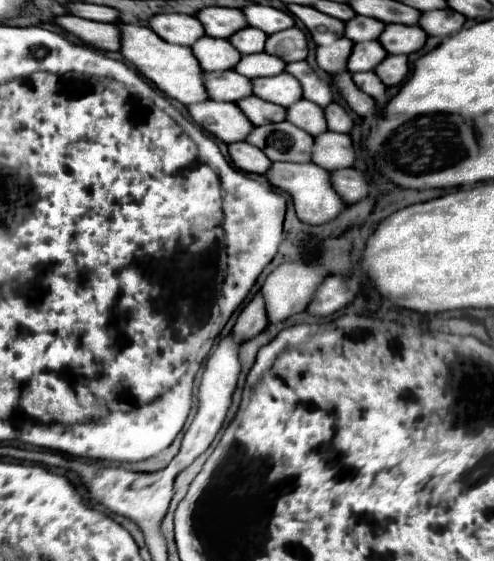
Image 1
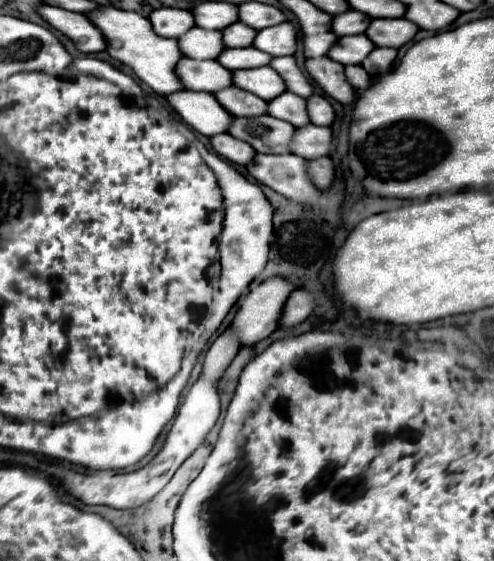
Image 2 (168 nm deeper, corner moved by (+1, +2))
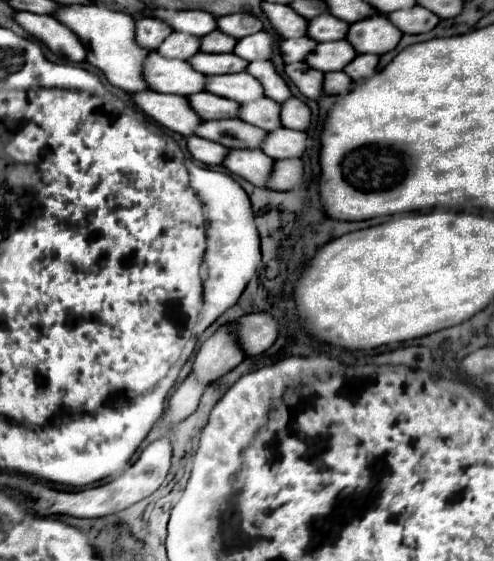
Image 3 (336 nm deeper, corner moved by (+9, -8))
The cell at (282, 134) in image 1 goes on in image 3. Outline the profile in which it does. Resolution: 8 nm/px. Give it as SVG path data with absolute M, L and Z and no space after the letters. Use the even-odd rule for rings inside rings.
M220 119L220 121L204 121L196 135L216 141L228 149L260 149L268 131L244 123L242 119Z

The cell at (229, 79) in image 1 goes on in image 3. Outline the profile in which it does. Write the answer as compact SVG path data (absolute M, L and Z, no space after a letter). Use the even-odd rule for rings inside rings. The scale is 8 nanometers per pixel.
M152 51L144 63L144 79L158 93L194 95L204 91L204 75L194 71L190 63L166 59L158 51Z

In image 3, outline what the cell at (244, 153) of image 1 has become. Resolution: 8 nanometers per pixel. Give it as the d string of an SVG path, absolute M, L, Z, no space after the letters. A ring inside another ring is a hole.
M188 137L188 149L192 157L204 165L222 165L224 157L228 155L226 147L220 147L220 143L202 139L202 137Z

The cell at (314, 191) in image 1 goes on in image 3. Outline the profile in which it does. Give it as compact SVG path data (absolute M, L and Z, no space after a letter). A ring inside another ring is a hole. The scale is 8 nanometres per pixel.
M232 149L228 153L228 157L224 159L224 165L232 173L250 181L252 185L262 187L262 189L270 189L268 179L272 175L274 159L268 159L268 155L264 155L262 151L236 151L236 149Z

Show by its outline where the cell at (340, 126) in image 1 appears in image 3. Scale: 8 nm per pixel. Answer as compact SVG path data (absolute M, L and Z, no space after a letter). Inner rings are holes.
M292 97L292 99L282 103L280 117L282 117L284 127L292 125L292 129L296 129L296 131L306 131L310 127L310 121L312 121L312 111L306 103Z

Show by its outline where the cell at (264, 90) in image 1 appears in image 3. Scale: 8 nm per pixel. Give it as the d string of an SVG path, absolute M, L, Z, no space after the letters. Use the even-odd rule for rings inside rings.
M232 73L232 75L210 75L206 77L206 91L234 99L238 103L250 103L254 99L264 97L264 89L260 83L256 83L256 77L244 73Z

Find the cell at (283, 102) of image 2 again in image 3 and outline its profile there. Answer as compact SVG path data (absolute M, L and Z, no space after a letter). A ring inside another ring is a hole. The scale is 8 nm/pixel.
M268 97L244 103L240 107L240 119L264 131L276 131L280 129L280 105Z

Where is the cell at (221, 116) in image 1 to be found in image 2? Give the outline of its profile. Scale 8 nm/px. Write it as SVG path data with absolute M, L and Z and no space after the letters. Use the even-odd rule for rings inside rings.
M176 91L166 95L172 109L198 133L202 135L216 135L224 133L232 121L232 115L222 109L218 101L210 93L204 91Z

